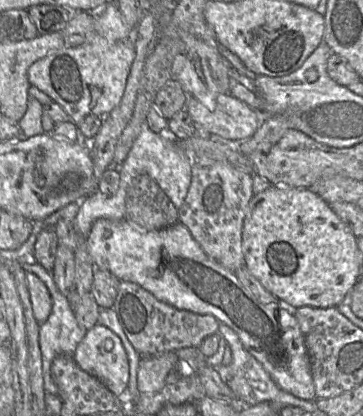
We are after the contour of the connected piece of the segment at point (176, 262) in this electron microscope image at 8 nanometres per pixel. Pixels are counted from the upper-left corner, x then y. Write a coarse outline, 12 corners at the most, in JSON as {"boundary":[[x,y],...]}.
{"boundary":[[98,219],[96,268],[214,316],[281,389],[316,399],[295,315],[260,302],[184,224]]}

